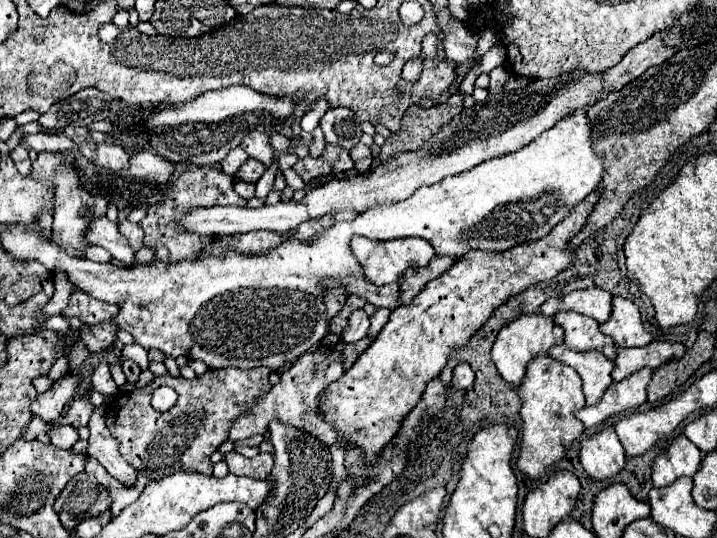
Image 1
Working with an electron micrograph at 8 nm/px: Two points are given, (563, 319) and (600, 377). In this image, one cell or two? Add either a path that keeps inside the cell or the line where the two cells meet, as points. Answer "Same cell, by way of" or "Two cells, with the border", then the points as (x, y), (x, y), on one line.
Two cells, with the border (564, 343), (575, 352), (588, 352), (591, 350), (600, 350), (609, 360), (614, 361)

